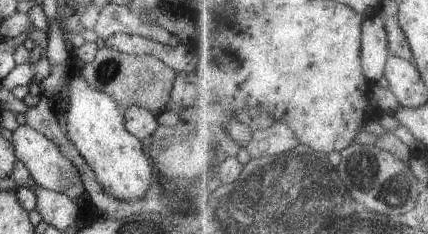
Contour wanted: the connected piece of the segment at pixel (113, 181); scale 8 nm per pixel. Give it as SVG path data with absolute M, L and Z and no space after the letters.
M77 70L72 72L67 84L66 129L70 142L108 194L118 200L142 198L152 184L152 162L146 155L143 141L126 130L124 111L111 96L94 90Z

